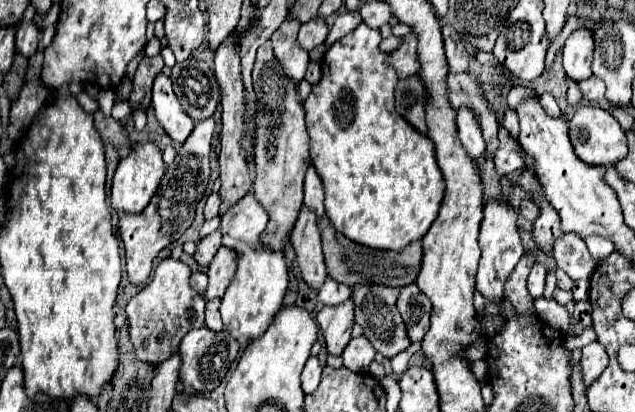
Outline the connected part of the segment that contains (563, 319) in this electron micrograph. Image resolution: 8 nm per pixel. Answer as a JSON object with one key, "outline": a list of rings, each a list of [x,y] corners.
{"outline":[[[537,298],[535,299],[535,310],[539,314],[539,318],[549,324],[551,328],[559,330],[559,332],[567,332],[567,326],[569,326],[569,314],[565,310],[565,306],[557,304],[555,300],[547,300],[547,298]]]}

